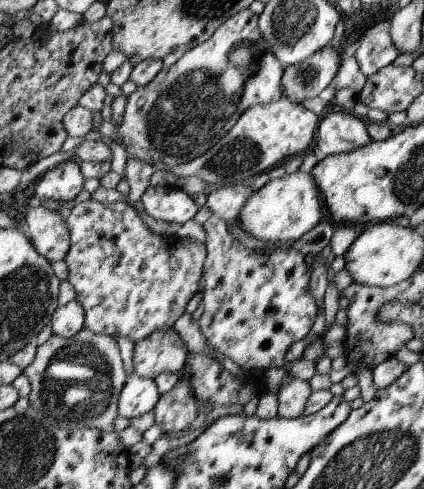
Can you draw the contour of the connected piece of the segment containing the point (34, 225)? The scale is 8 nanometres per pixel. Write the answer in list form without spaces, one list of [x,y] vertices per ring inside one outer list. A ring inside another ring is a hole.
[[[42,206],[30,208],[25,215],[28,240],[35,251],[51,264],[63,260],[69,249],[69,231],[65,219],[55,210]]]

